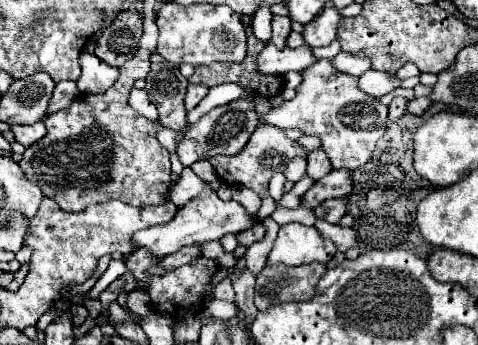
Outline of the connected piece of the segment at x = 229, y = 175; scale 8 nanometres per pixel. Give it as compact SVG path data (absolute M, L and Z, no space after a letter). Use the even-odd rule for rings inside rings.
M260 125L260 127L252 133L252 137L250 137L250 141L248 141L248 145L244 147L242 153L232 155L232 157L230 157L230 155L218 155L218 157L214 157L210 163L214 165L214 169L216 169L216 173L218 173L218 177L220 177L222 181L226 181L226 183L240 183L240 185L250 187L252 191L256 191L256 193L260 195L262 205L257 215L259 217L258 219L262 220L270 216L276 208L274 199L268 194L270 177L272 177L276 171L284 173L286 167L288 167L288 163L290 163L294 157L306 157L306 155L308 155L308 151L306 151L302 145L298 145L296 141L290 141L290 139L284 135L282 129L270 127L270 125Z

